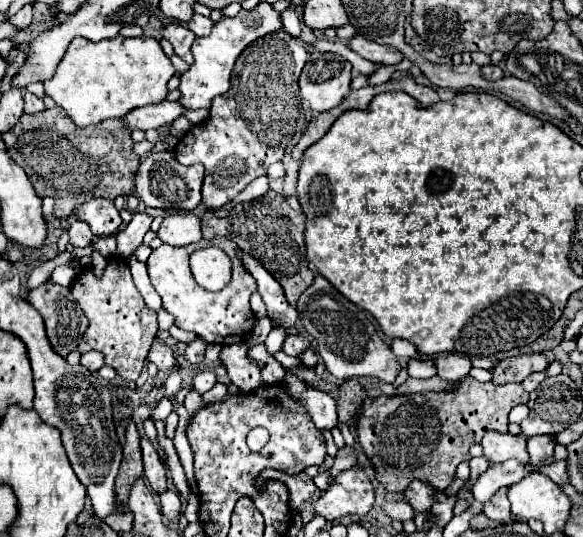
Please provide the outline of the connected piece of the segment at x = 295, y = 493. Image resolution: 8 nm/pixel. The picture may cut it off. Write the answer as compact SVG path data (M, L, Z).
M265 469L256 480L257 488L263 488L267 479L277 479L277 481L281 481L281 483L287 485L287 489L289 489L289 503L293 505L295 511L301 511L303 505L309 503L313 499L315 491L317 491L313 479L305 472L290 476L279 470Z

